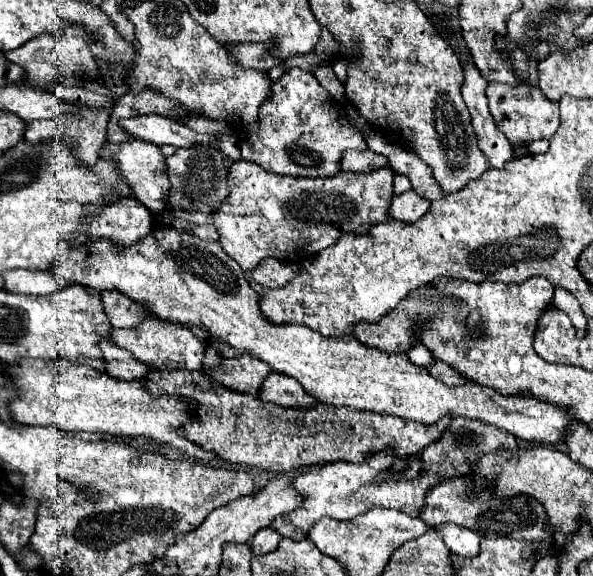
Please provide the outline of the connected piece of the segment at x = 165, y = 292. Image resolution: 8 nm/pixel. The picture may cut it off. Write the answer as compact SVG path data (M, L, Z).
M152 229L146 237L136 241L134 245L120 247L110 239L92 239L80 247L72 247L66 255L60 255L52 263L52 273L56 279L72 281L72 283L84 283L98 291L120 291L132 301L140 303L142 307L150 309L152 313L158 313L160 319L166 321L178 321L178 323L192 323L202 325L210 337L218 337L220 341L226 341L240 353L254 353L254 357L270 363L270 367L282 371L284 375L290 375L300 381L300 385L318 401L324 401L328 405L336 407L350 407L350 409L368 409L376 413L388 413L402 419L422 421L426 425L440 421L446 413L454 413L456 417L468 417L478 419L482 423L494 425L498 429L504 429L512 433L518 439L532 441L532 443L544 443L552 445L562 441L566 435L566 429L576 423L566 419L566 415L560 409L554 409L554 405L546 405L542 401L534 401L534 397L502 397L500 393L494 393L494 389L486 389L484 385L468 381L466 385L460 385L458 389L442 385L440 381L434 381L430 373L426 373L424 367L416 367L408 361L406 355L388 355L378 349L370 349L362 345L354 337L338 337L338 341L330 337L322 337L320 333L314 333L312 329L306 329L302 325L270 325L270 321L262 319L262 313L258 309L258 293L250 287L246 273L240 269L240 265L220 247L214 243L208 243L204 239L198 239L190 233L180 233L178 229Z

